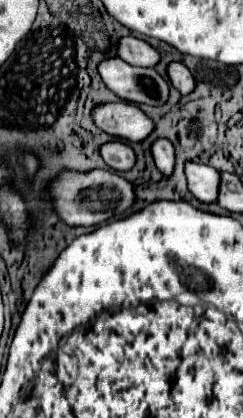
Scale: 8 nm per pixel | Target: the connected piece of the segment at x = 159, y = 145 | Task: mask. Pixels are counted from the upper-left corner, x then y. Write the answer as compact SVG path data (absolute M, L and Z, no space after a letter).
M158 139L152 147L156 155L156 167L164 177L172 177L174 173L174 147L168 139Z

